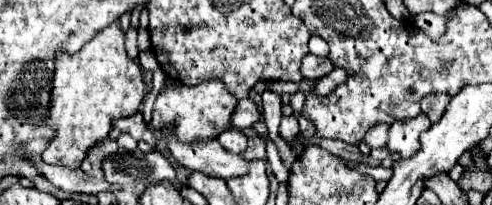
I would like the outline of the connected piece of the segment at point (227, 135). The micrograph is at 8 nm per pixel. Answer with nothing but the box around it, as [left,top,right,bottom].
[217,129,247,153]

